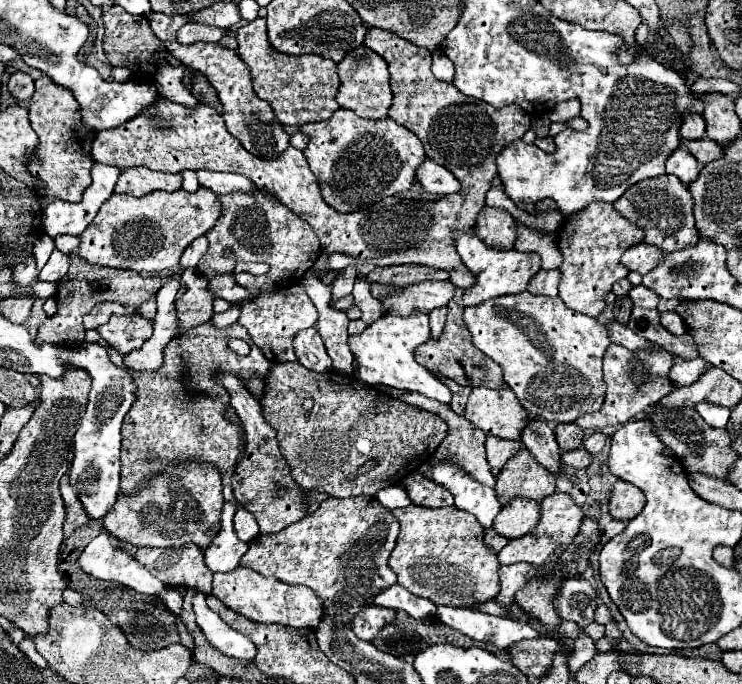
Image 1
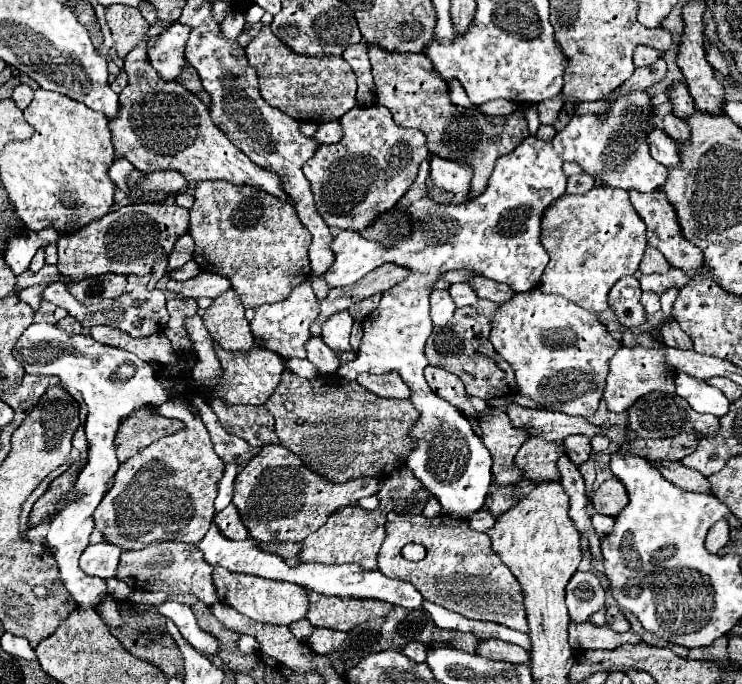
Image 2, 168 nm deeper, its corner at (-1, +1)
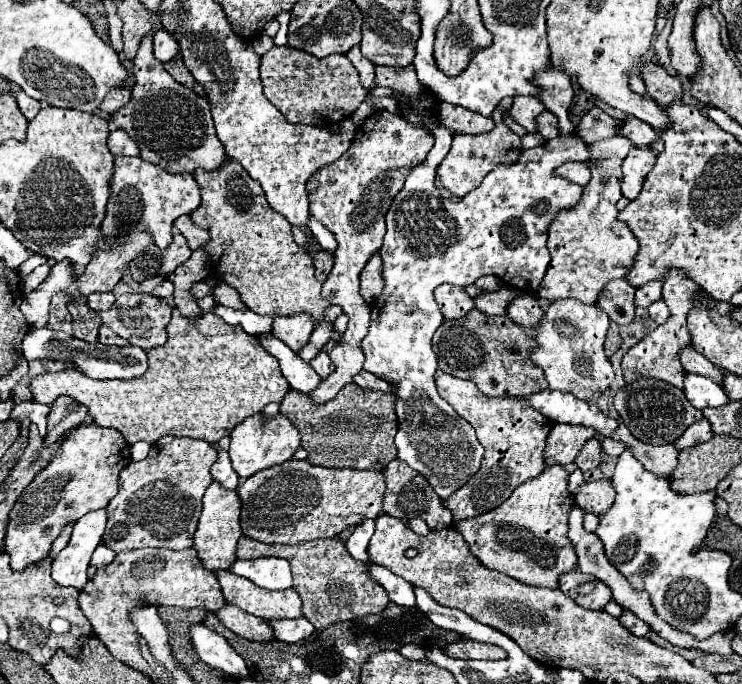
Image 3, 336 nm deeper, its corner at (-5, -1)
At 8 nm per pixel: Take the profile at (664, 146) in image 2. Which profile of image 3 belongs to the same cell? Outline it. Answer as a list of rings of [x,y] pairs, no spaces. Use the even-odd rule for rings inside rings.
[[[626,116],[624,120],[620,120],[620,128],[618,132],[626,138],[630,138],[638,148],[648,148],[646,142],[654,142],[654,138],[660,138],[658,132],[654,132],[652,126],[644,124],[642,120],[634,118],[634,116]]]

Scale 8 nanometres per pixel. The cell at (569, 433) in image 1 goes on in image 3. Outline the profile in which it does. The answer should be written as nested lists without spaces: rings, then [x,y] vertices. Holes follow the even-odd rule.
[[[592,438],[590,442],[586,442],[586,446],[582,448],[582,452],[578,454],[576,458],[576,466],[586,472],[586,470],[592,470],[600,464],[600,454],[602,454],[602,446],[600,446],[600,440],[598,438]]]

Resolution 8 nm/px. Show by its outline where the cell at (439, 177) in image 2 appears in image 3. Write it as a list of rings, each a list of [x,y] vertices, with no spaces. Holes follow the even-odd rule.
[[[496,122],[496,126],[486,134],[454,134],[452,148],[448,156],[438,166],[438,178],[446,190],[450,190],[454,196],[464,198],[470,190],[474,190],[484,176],[494,170],[500,164],[514,164],[522,154],[520,136],[514,134],[504,122]]]

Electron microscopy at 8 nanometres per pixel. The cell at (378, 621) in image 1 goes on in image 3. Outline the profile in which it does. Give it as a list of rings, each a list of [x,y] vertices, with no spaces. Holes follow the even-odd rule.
[[[248,536],[238,540],[238,558],[240,560],[256,560],[266,556],[286,558],[292,566],[294,576],[294,590],[302,598],[304,616],[314,624],[316,630],[324,630],[330,624],[354,620],[366,614],[378,614],[388,606],[388,594],[382,586],[370,578],[368,566],[354,560],[346,546],[338,538],[326,540],[310,540],[294,546],[282,544],[262,544]]]

